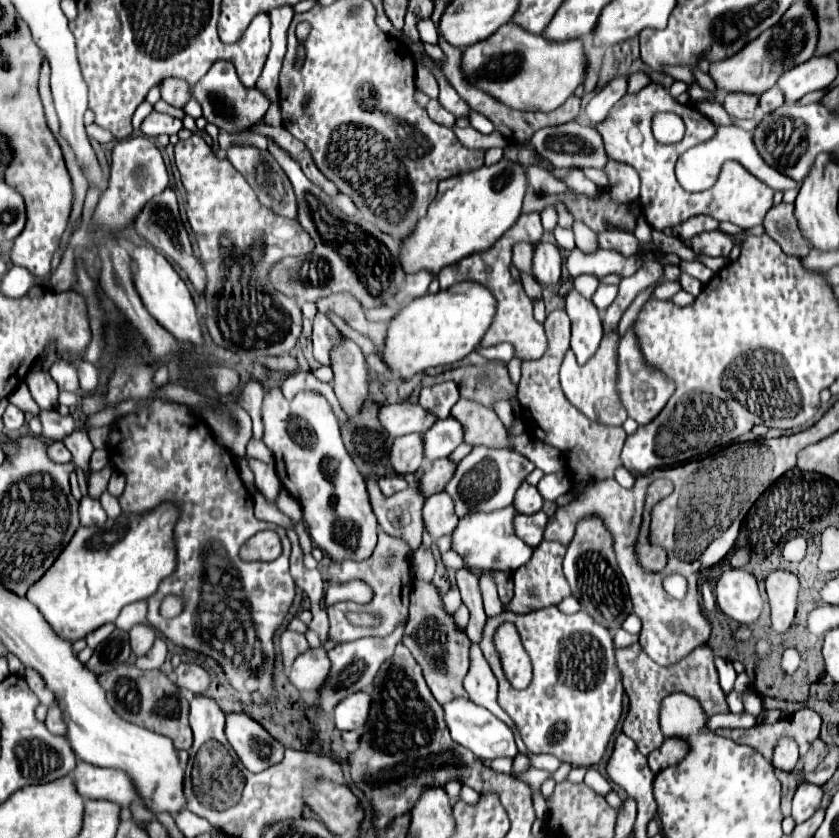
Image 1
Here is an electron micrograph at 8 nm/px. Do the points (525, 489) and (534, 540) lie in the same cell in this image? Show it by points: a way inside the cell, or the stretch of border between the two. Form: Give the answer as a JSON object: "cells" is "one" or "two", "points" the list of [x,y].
{"cells":"two","points":[[517,513],[523,515],[532,515],[536,512],[542,511]]}

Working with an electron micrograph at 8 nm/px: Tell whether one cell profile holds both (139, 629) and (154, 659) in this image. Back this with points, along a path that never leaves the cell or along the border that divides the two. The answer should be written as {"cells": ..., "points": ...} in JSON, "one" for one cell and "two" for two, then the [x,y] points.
{"cells":"two","points":[[134,657],[146,655],[152,649],[154,642],[159,637]]}

